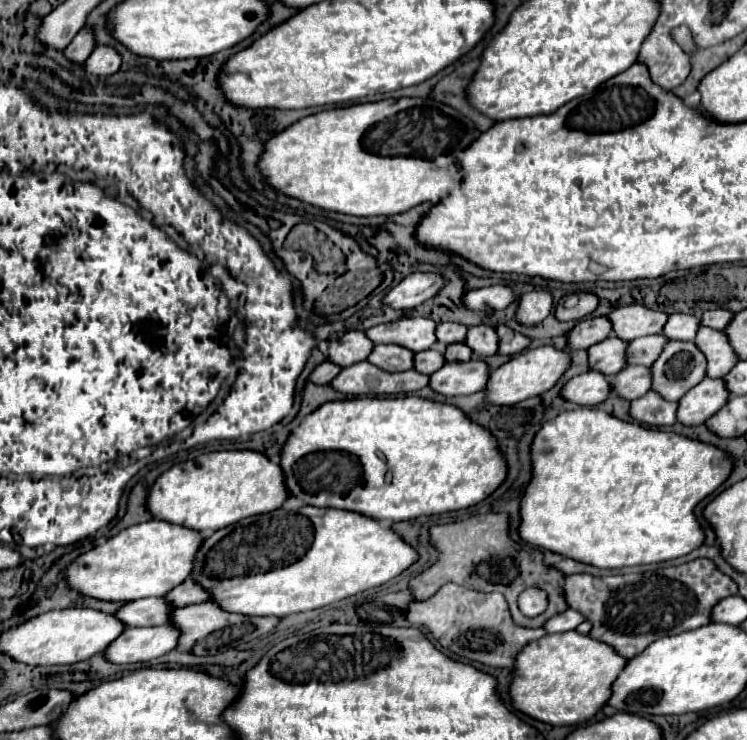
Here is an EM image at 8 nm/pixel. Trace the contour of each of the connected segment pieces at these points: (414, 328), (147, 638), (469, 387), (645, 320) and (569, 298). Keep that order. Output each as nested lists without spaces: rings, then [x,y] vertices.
[[[402,318],[388,324],[378,324],[366,330],[366,336],[376,344],[400,344],[412,352],[432,348],[436,340],[436,322],[432,318]]]
[[[170,624],[152,628],[126,628],[106,648],[106,658],[116,664],[148,662],[174,650],[180,636],[182,632]]]
[[[472,358],[468,362],[446,362],[430,376],[430,386],[444,396],[460,396],[484,390],[486,378],[490,378],[490,366]]]
[[[624,306],[608,314],[614,326],[614,334],[622,340],[634,340],[640,336],[660,334],[666,324],[668,314],[660,310],[650,310],[646,306]]]
[[[592,292],[566,294],[556,306],[556,318],[558,320],[580,320],[592,314],[598,308],[598,304],[600,300]]]

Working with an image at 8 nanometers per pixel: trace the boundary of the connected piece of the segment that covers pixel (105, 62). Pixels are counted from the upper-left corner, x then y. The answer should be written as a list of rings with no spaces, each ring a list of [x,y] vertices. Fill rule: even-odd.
[[[98,46],[86,60],[86,70],[98,76],[108,76],[118,72],[122,58],[114,46]]]

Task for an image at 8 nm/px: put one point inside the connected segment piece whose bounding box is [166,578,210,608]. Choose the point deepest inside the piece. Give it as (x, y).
(189, 592)

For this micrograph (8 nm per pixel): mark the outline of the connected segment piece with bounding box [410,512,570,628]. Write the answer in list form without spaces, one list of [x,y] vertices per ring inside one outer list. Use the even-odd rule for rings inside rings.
[[[496,512],[478,514],[478,516],[470,516],[466,520],[460,520],[460,522],[434,526],[430,532],[432,532],[432,544],[440,550],[440,558],[430,570],[422,572],[420,576],[416,576],[410,582],[416,600],[430,598],[434,592],[438,592],[448,582],[466,586],[476,592],[500,592],[508,600],[514,622],[524,628],[542,628],[546,620],[550,620],[552,616],[570,608],[570,606],[566,606],[566,594],[562,590],[564,572],[548,566],[544,562],[544,552],[540,548],[522,544],[522,542],[514,542],[510,538],[508,514],[496,514]],[[528,586],[544,588],[550,596],[550,608],[542,616],[526,618],[516,606],[518,594]]]

